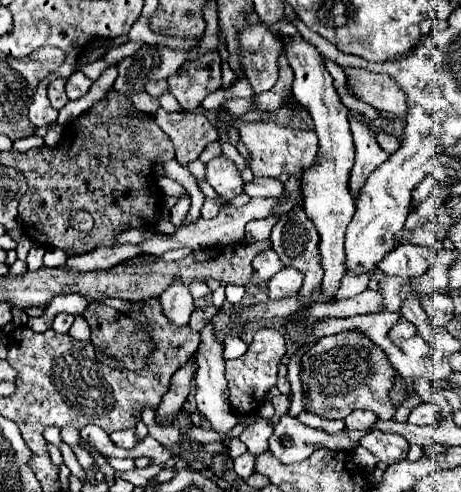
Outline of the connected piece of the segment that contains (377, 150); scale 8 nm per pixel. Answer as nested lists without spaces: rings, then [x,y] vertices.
[[[351,120],[351,132],[355,142],[355,166],[351,170],[349,190],[351,190],[351,196],[357,198],[369,174],[389,158],[389,152],[385,152],[379,146],[375,132],[365,122]]]

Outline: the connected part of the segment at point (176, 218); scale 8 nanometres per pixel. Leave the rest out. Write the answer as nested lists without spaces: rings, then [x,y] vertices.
[[[179,198],[179,202],[171,208],[171,224],[175,224],[175,228],[179,228],[185,222],[185,216],[191,208],[191,200],[189,198]]]

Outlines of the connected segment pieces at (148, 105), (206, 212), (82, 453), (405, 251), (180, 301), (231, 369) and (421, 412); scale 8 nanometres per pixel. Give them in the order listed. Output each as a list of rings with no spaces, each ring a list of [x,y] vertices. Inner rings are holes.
[[[135,92],[135,94],[129,96],[129,100],[133,102],[133,106],[135,106],[139,112],[145,112],[145,114],[149,114],[149,116],[153,116],[153,114],[157,112],[157,108],[159,108],[157,98],[149,96],[147,92]]]
[[[205,198],[205,204],[201,208],[201,218],[213,218],[221,208],[221,202],[219,200],[213,200],[213,198]]]
[[[73,445],[71,446],[72,451],[76,455],[80,465],[83,467],[83,469],[90,468],[94,463],[94,458],[90,455],[90,453],[83,448],[81,448],[79,445]]]
[[[399,244],[379,262],[379,270],[391,276],[415,278],[427,272],[431,258],[433,258],[431,248],[415,246],[415,244]]]
[[[175,280],[161,296],[159,296],[165,316],[171,320],[171,324],[175,326],[185,326],[189,324],[189,316],[195,310],[193,306],[193,298],[189,294],[187,284],[183,284],[181,280]]]
[[[261,328],[255,332],[251,346],[241,358],[227,360],[227,382],[229,382],[229,400],[231,408],[239,414],[251,414],[257,412],[263,406],[265,394],[277,384],[277,364],[281,362],[283,354],[287,352],[285,338],[279,330]]]
[[[421,402],[409,414],[409,422],[413,424],[435,424],[441,420],[441,408],[431,402]]]

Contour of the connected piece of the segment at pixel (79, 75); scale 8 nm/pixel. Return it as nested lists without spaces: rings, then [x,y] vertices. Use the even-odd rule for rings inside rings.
[[[73,72],[69,78],[67,78],[67,84],[65,84],[65,92],[69,96],[69,100],[77,100],[81,96],[85,96],[91,88],[91,80],[83,74],[83,72]]]

